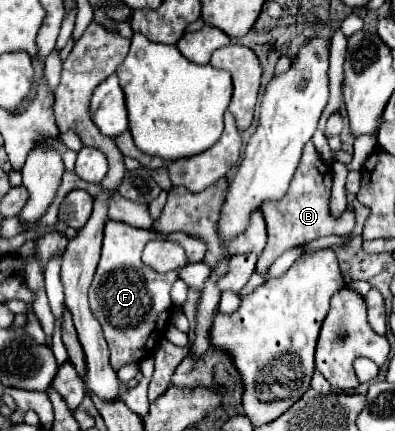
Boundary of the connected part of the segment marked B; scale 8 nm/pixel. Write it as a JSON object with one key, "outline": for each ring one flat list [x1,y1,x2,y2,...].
{"outline":[[307,142,287,194,279,202,265,202,261,206,261,212,263,212,265,222,267,222,267,236,269,238,267,238,267,246,263,248,263,252,259,254,259,260,257,260,257,270,259,272,269,270,269,266,285,250,289,250,293,246,307,244,307,242,311,242,315,238,321,238,321,236,331,236,331,234,349,236,353,232,355,214,351,210,345,210,341,214,341,218,337,218,337,220,331,214,331,210,329,210,331,188,333,188,333,168,331,168,331,164,323,162,319,152,315,150,313,142]]}

